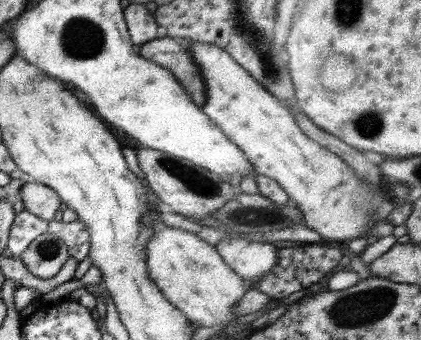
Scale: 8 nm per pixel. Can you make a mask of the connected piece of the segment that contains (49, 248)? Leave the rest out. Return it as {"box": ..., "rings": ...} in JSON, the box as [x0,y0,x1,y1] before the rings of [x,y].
{"box":[19,233,69,279],"rings":[[[54,233],[37,236],[19,257],[33,276],[52,279],[69,258],[67,245]]]}

